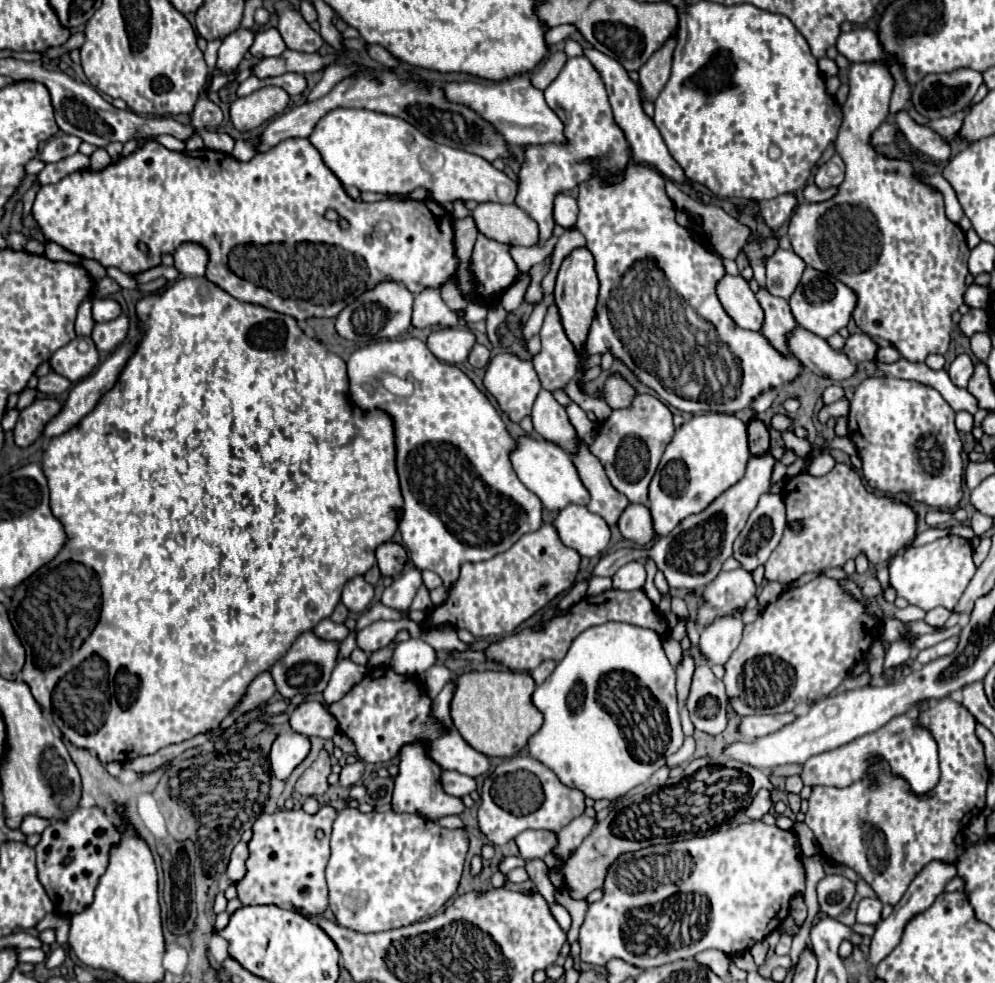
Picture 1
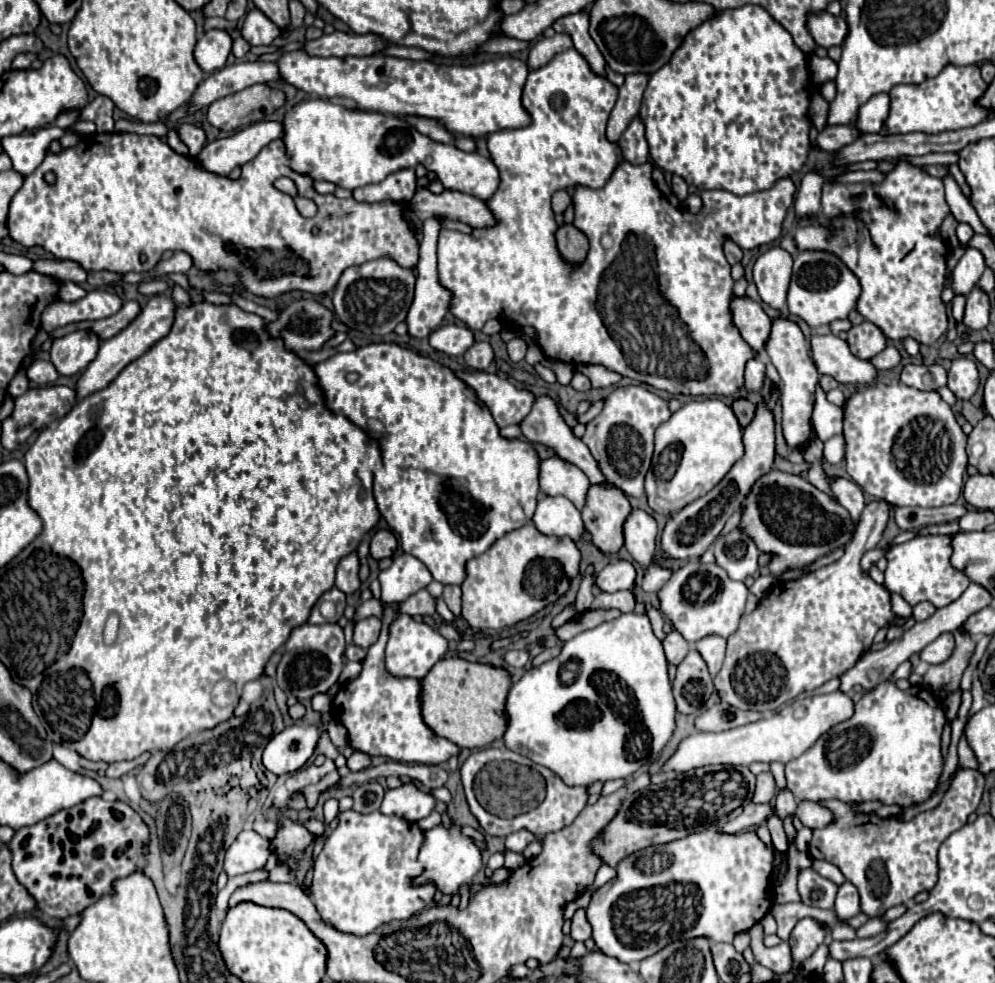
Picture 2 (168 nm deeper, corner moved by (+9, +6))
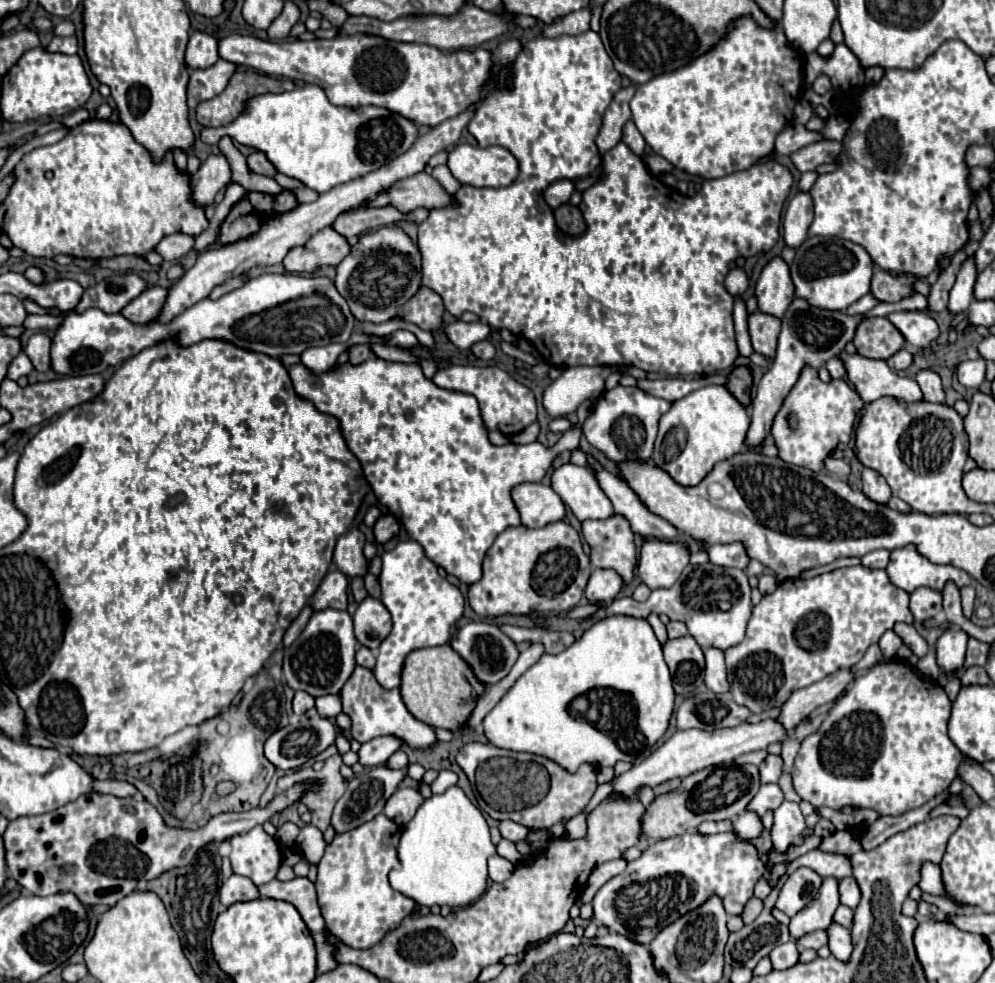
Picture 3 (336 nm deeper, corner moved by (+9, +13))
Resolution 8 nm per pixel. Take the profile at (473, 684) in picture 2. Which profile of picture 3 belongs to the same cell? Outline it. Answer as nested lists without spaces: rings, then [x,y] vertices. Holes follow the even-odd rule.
[[[443,644],[443,646],[413,650],[405,658],[399,690],[407,710],[415,718],[419,718],[421,722],[433,728],[457,730],[467,722],[471,710],[475,708],[475,700],[483,694],[485,688],[473,676],[465,660],[449,644]],[[469,694],[471,694],[471,702],[469,702]]]

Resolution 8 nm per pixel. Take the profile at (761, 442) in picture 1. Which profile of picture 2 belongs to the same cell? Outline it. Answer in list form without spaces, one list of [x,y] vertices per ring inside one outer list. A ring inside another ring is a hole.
[[[735,399],[731,407],[733,407],[735,417],[739,419],[739,425],[745,429],[745,427],[747,427],[747,425],[753,421],[757,405],[755,405],[755,403],[751,403],[749,399]]]

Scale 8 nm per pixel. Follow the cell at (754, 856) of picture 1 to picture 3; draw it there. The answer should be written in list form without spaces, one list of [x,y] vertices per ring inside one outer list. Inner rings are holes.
[[[687,832],[647,846],[623,874],[603,884],[593,898],[593,918],[617,934],[649,944],[657,932],[687,910],[701,906],[711,894],[723,898],[727,914],[741,914],[763,872],[765,864],[759,860],[755,846],[735,838],[733,832],[715,836]]]

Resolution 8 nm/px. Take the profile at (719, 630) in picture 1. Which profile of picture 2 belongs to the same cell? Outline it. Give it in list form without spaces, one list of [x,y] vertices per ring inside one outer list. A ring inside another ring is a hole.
[[[703,637],[703,641],[697,641],[693,647],[701,653],[701,657],[705,659],[711,675],[717,675],[717,671],[723,665],[723,657],[725,657],[725,643],[727,639],[723,637]]]

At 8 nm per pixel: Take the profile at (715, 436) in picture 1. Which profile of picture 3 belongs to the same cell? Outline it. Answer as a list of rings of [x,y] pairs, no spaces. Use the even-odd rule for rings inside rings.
[[[703,386],[689,392],[681,400],[675,400],[671,410],[661,416],[655,452],[651,458],[681,486],[695,486],[713,470],[717,462],[731,458],[743,448],[749,422],[751,418],[747,408],[725,386]]]

